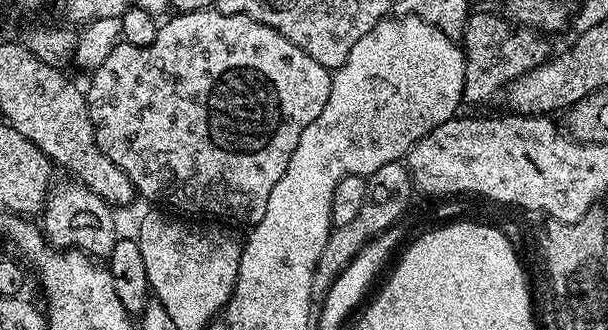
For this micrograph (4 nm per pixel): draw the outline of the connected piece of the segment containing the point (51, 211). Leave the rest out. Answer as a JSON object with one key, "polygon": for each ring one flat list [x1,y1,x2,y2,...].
{"polygon":[[68,179,65,185,53,184,42,210,42,232,49,244,58,249,79,249,93,259,106,259,118,239,116,217,113,206,107,205,102,198,77,183]]}

